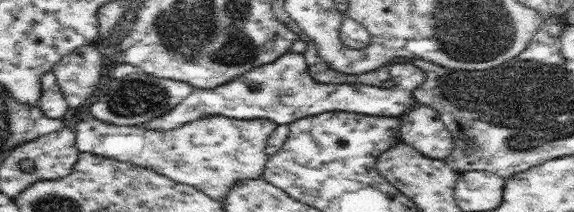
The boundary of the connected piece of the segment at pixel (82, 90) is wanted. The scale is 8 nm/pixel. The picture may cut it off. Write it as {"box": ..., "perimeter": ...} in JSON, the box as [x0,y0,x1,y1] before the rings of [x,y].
{"box":[51,44,102,109],"perimeter":[[[94,44],[76,48],[51,70],[70,109],[76,109],[94,94],[100,82],[100,71],[102,53]]]}

